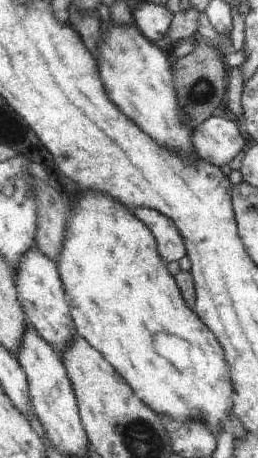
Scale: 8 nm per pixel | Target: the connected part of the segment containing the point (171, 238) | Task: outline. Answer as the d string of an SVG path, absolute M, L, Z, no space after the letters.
M137 208L132 212L139 219L142 219L142 222L145 222L146 226L149 226L154 233L157 238L159 253L166 264L180 262L188 254L185 238L171 218L149 208Z

